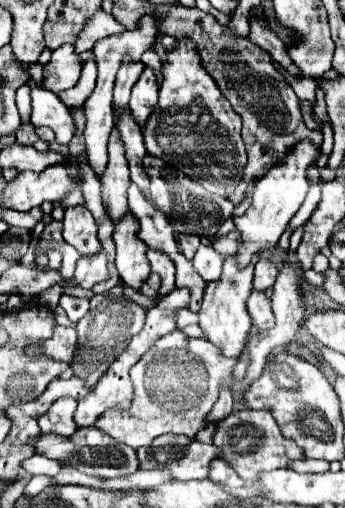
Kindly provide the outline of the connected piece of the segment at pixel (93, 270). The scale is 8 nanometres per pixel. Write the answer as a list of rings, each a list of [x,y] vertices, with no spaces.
[[[101,249],[97,255],[81,257],[77,261],[77,269],[75,269],[75,275],[71,279],[71,285],[79,285],[83,289],[91,289],[97,283],[103,283],[107,279],[109,279],[107,255],[105,255],[105,249]]]

